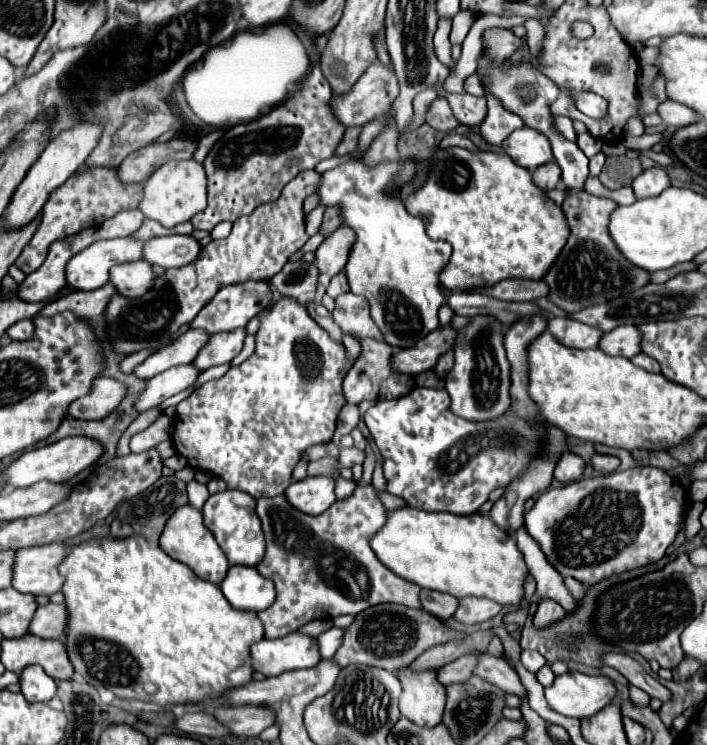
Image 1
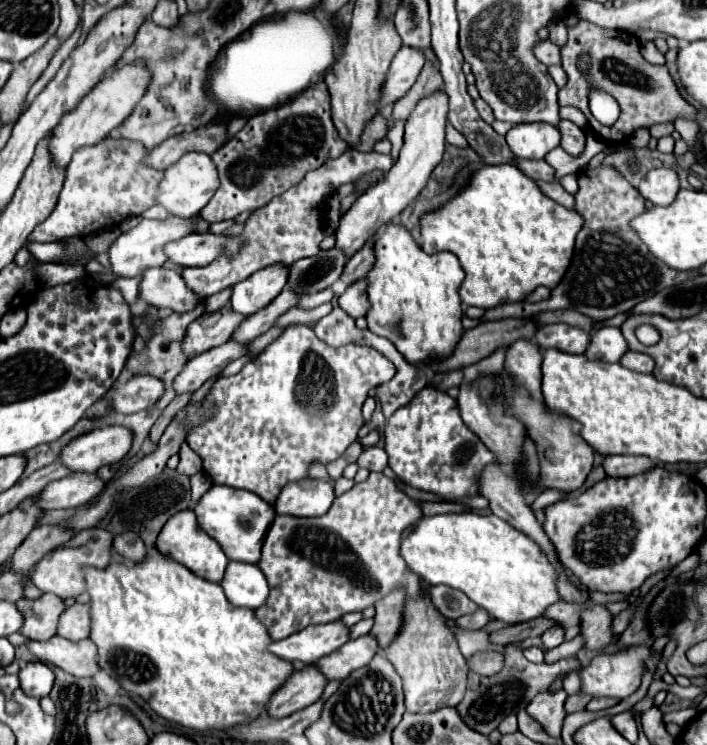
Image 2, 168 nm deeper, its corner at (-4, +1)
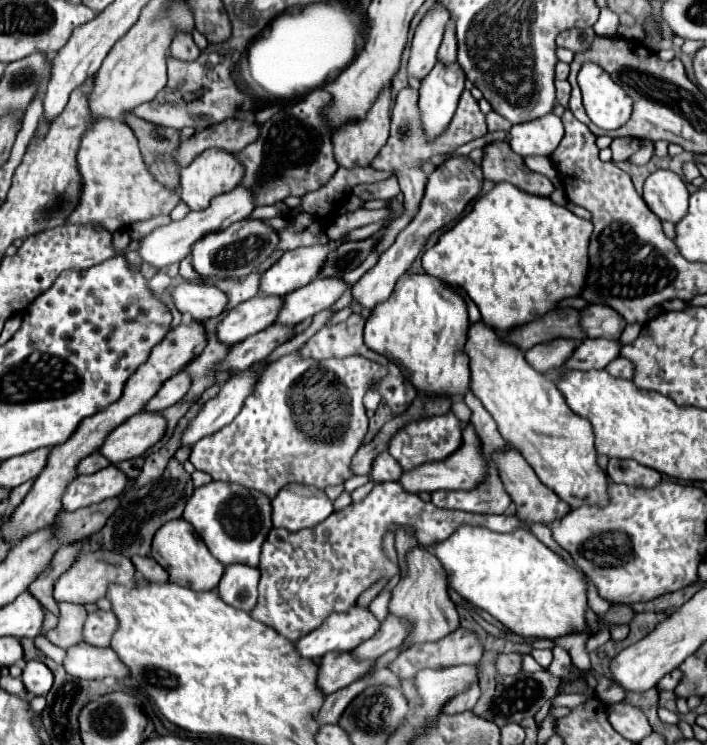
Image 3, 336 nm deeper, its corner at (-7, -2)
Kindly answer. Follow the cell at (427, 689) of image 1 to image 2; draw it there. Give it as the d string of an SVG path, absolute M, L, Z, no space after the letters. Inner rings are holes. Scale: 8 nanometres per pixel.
M430 598L406 602L402 632L392 646L384 650L384 656L394 664L404 682L408 712L426 714L444 706L456 706L464 698L468 676L466 658L460 654L452 630L444 626L444 616L432 606Z

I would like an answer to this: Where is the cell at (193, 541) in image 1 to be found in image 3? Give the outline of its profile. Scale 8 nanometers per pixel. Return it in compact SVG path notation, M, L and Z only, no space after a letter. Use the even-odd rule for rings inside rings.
M175 519L163 525L159 533L153 537L151 545L151 557L169 573L169 581L183 587L195 587L197 591L211 591L221 581L221 575L225 571L225 565L219 565L219 561L209 553L205 543L197 537L195 529L185 519Z

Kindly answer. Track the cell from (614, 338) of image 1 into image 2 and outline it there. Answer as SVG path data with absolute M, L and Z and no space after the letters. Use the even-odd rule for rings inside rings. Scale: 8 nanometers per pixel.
M604 326L596 334L592 334L590 346L586 350L586 356L592 360L604 360L604 362L620 362L620 358L628 352L628 342L622 336L620 328L616 326Z

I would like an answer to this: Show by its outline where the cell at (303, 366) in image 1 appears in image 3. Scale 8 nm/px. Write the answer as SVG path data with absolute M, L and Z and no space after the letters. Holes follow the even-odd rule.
M291 353L291 355L285 355L277 361L273 361L261 375L261 379L257 381L255 385L255 391L251 397L247 397L241 413L223 429L219 429L217 433L209 435L209 437L203 437L199 439L195 445L193 445L193 451L191 451L191 457L189 461L195 465L195 469L199 471L205 471L209 473L215 481L229 481L229 483L239 483L243 487L251 487L251 489L257 489L261 493L265 493L269 499L273 499L277 495L277 491L281 487L285 487L287 483L303 483L303 485L313 485L317 489L325 489L329 485L341 485L345 483L349 477L353 477L351 473L351 457L355 455L355 451L361 447L363 443L363 437L367 433L367 415L365 415L365 407L363 407L363 395L367 393L369 385L377 379L381 379L385 375L385 369L379 365L379 363L373 363L369 359L363 359L363 357L345 357L345 359L327 359L327 361L313 361L313 359L299 359L297 353Z

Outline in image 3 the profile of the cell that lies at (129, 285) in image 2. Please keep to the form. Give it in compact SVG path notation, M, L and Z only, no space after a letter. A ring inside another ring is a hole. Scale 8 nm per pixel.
M157 273L153 279L149 279L149 289L155 295L161 295L169 285L171 285L171 277L167 277L165 273Z

